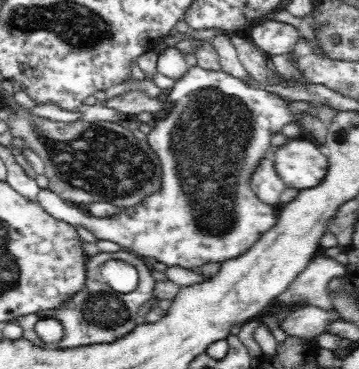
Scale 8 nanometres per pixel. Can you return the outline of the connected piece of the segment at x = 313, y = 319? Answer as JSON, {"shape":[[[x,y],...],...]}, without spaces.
{"shape":[[[309,305],[290,312],[290,316],[280,324],[280,327],[288,335],[315,340],[320,334],[328,332],[328,326],[338,320],[343,320],[338,311]]]}

